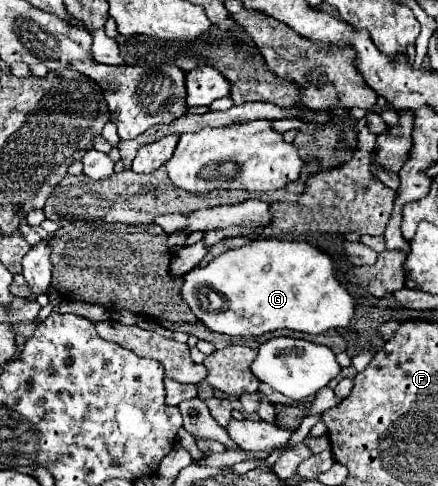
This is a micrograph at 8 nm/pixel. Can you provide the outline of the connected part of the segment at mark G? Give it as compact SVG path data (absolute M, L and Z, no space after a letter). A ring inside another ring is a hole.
M253 240L241 248L233 248L213 258L207 266L193 268L183 276L181 298L197 316L197 320L219 334L257 338L275 330L295 330L305 334L323 334L333 328L347 326L353 312L353 296L337 282L333 260L307 242L285 240Z

